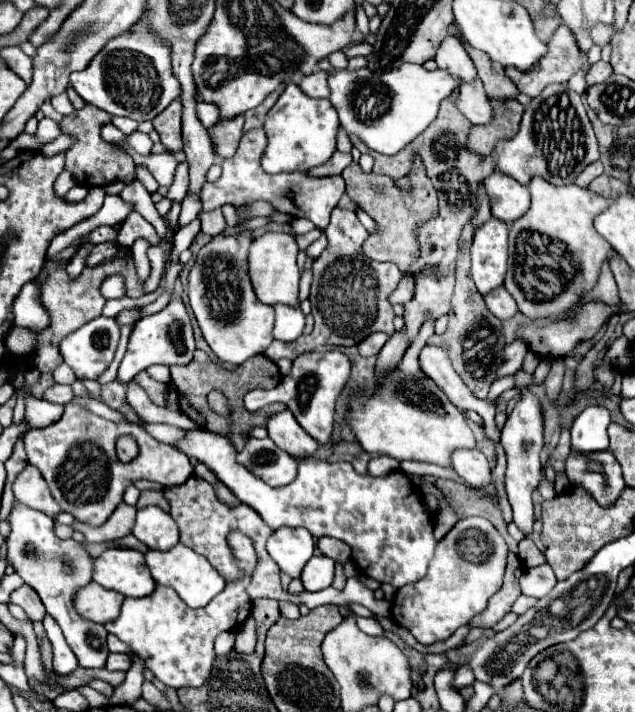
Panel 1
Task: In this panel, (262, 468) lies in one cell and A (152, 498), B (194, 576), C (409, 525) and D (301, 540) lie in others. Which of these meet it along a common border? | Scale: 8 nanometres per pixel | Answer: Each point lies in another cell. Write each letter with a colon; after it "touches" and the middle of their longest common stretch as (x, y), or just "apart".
A: apart
B: apart
C: touches (262, 479)
D: apart

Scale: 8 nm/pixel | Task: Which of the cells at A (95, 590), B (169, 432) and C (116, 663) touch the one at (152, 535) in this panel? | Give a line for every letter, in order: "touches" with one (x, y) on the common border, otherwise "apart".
A: apart
B: apart
C: apart

